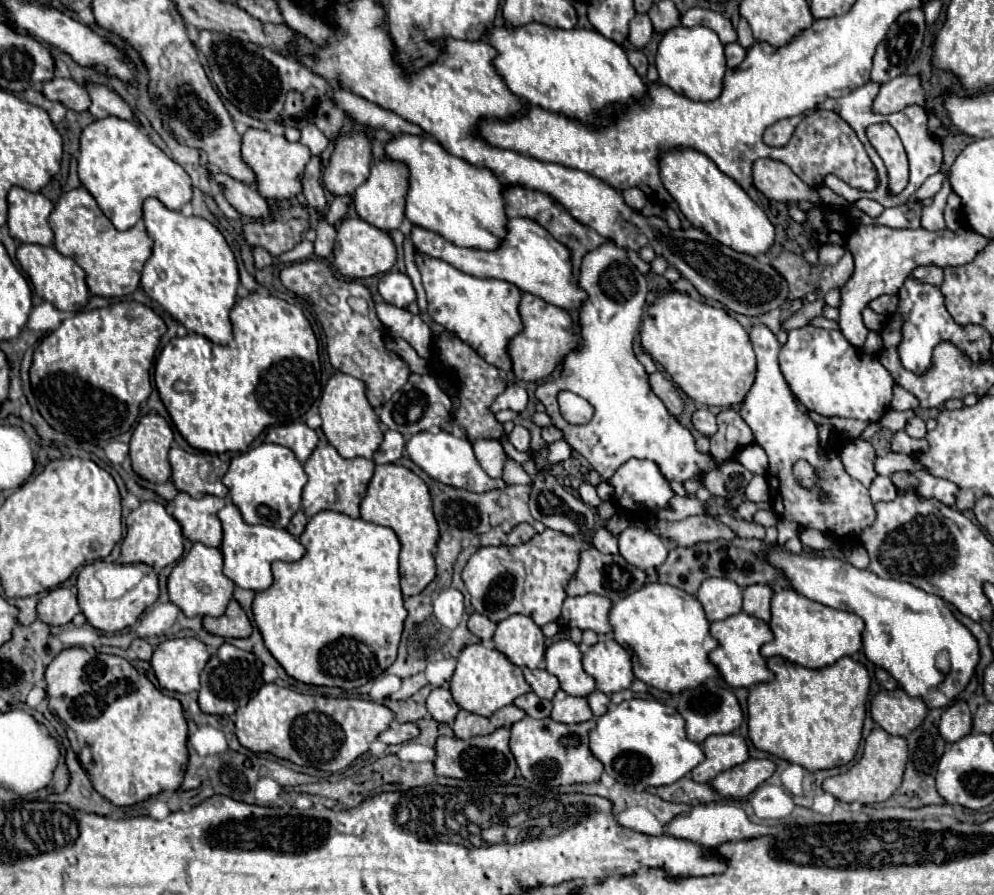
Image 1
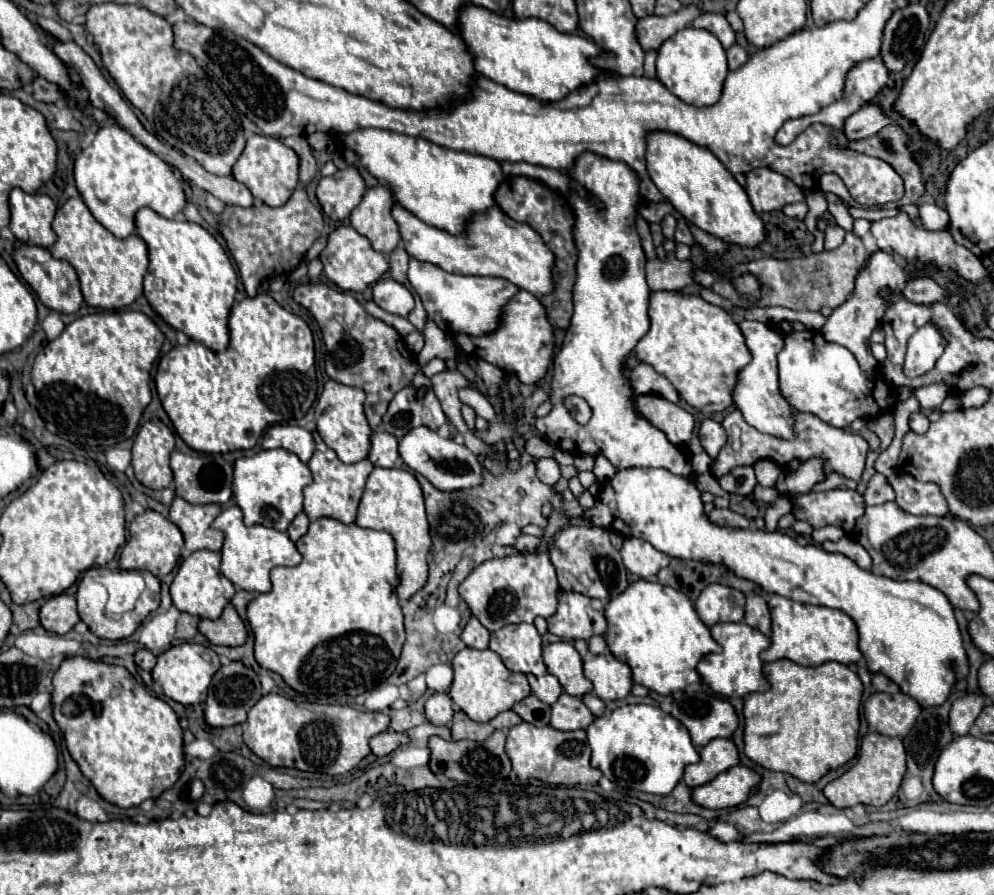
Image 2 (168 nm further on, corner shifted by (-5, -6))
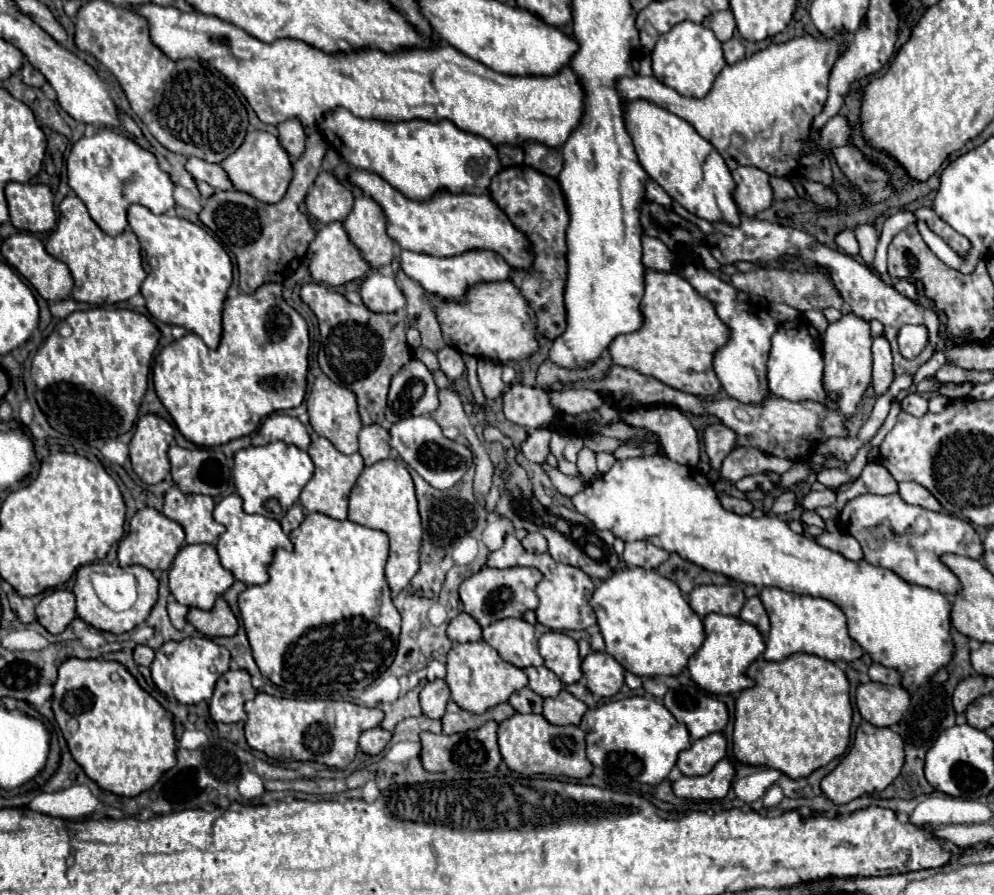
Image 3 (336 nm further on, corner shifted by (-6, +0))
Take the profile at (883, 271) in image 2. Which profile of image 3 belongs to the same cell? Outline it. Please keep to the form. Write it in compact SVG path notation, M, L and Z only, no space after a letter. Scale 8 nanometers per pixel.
M848 313L840 321L830 323L824 333L824 389L828 397L836 403L836 413L844 419L850 419L860 403L866 387L872 381L872 337L870 323Z

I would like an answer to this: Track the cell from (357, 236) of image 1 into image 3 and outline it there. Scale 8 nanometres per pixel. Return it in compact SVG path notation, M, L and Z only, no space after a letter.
M338 221L324 225L316 233L314 241L308 245L306 259L308 259L308 271L310 271L312 279L318 281L318 283L324 283L324 285L332 285L332 287L338 287L338 285L344 285L348 281L360 279L370 271L370 265L362 259L360 251L350 243L342 223L338 223Z

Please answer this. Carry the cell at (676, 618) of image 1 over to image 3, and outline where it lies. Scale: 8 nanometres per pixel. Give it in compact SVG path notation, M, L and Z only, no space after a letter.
M626 567L612 573L596 587L590 605L606 641L606 653L640 677L678 675L704 641L702 619L690 609L678 585L654 569Z

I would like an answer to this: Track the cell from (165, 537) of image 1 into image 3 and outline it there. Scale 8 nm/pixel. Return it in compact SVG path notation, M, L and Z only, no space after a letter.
M146 507L130 519L130 529L118 543L118 563L120 567L142 565L154 573L160 573L164 569L170 569L182 545L184 545L184 529L176 521L168 519L164 513Z

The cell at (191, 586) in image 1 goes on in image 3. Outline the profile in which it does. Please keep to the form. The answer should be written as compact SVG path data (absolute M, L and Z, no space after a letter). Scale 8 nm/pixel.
M184 545L172 563L168 579L170 591L176 597L176 601L186 607L198 609L212 609L216 597L220 597L234 583L232 573L222 567L214 545Z

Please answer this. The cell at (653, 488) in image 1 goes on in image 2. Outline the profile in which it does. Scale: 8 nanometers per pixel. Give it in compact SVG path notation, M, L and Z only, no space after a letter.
M629 467L617 471L617 475L601 487L597 505L593 509L587 509L583 517L607 531L611 527L611 531L617 531L625 537L639 537L643 541L649 541L655 549L667 553L669 557L725 563L731 571L735 571L735 575L755 581L769 593L777 593L799 603L833 607L847 613L857 623L859 649L867 659L867 667L871 669L871 673L887 675L891 681L899 685L903 693L911 695L921 707L943 705L951 689L955 687L957 679L965 679L969 673L969 661L963 647L959 625L953 615L953 607L939 589L919 581L893 581L881 575L873 575L871 571L857 567L851 559L837 553L827 553L819 545L801 547L795 539L781 531L765 533L719 527L711 523L703 513L701 493L695 487L695 483L691 479L673 475L667 469Z

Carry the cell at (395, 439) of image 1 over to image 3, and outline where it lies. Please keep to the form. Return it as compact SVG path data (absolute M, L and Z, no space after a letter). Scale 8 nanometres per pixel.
M368 425L362 427L358 433L358 441L360 441L360 455L364 457L364 465L370 467L376 461L388 459L390 455L390 443L388 443L390 435L382 425Z

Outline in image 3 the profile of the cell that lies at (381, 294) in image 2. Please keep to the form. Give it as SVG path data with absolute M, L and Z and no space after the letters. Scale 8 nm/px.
M372 271L360 285L360 297L364 305L374 313L396 313L404 309L406 299L396 285L394 277L386 277Z

